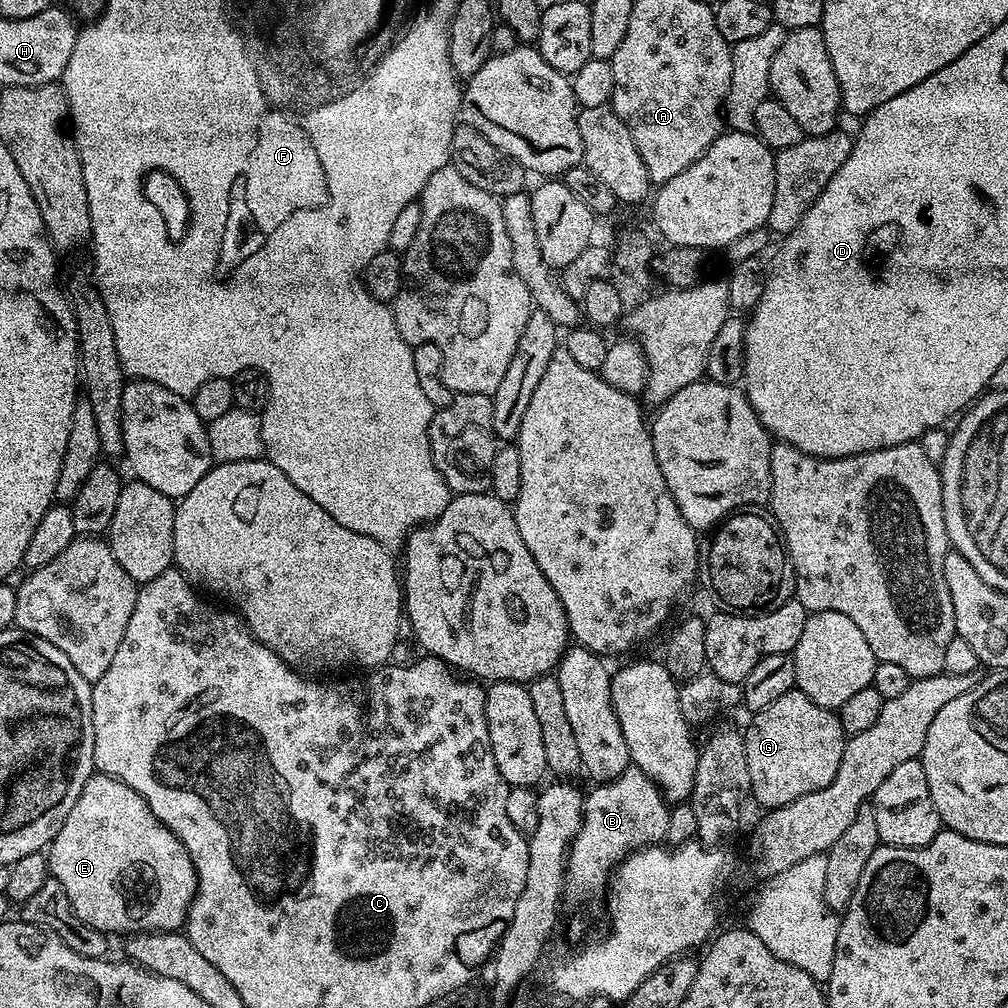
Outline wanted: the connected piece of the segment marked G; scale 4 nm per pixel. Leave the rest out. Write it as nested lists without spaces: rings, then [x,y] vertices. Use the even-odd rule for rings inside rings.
[[[793,690],[782,694],[770,706],[751,717],[748,729],[743,729],[746,763],[750,772],[751,799],[765,804],[765,809],[781,808],[802,794],[814,794],[834,782],[838,774],[838,762],[842,762],[845,735],[840,725],[840,717],[833,709],[818,706],[806,693]]]

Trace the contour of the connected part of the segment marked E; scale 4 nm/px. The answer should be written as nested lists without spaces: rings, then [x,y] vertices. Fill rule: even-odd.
[[[94,774],[82,786],[78,802],[66,814],[66,822],[46,849],[51,879],[62,882],[74,914],[94,930],[105,934],[124,932],[175,932],[185,927],[196,896],[196,871],[186,846],[150,810],[150,806],[126,782]]]

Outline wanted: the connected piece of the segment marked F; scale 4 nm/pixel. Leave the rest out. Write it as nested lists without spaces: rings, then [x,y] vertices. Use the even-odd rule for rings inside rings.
[[[283,109],[273,110],[264,118],[257,137],[249,149],[245,175],[242,187],[246,194],[246,206],[250,211],[251,220],[265,236],[274,234],[281,228],[282,223],[293,216],[310,214],[311,212],[323,211],[329,205],[332,197],[329,180],[326,178],[327,171],[323,169],[324,160],[318,158],[313,146],[311,133],[307,127],[300,123],[299,119],[292,117]]]

